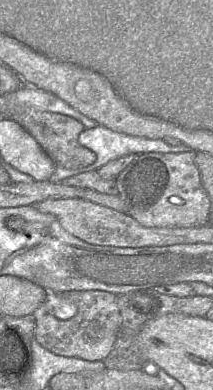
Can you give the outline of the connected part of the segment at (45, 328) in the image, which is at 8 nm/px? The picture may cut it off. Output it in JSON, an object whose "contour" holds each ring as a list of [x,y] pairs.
{"contour":[[[99,290],[68,291],[59,296],[70,299],[77,307],[76,314],[68,320],[60,320],[51,313],[49,299],[32,314],[35,321],[35,340],[49,352],[87,361],[103,361],[112,351],[121,327],[121,314],[117,296]]]}

